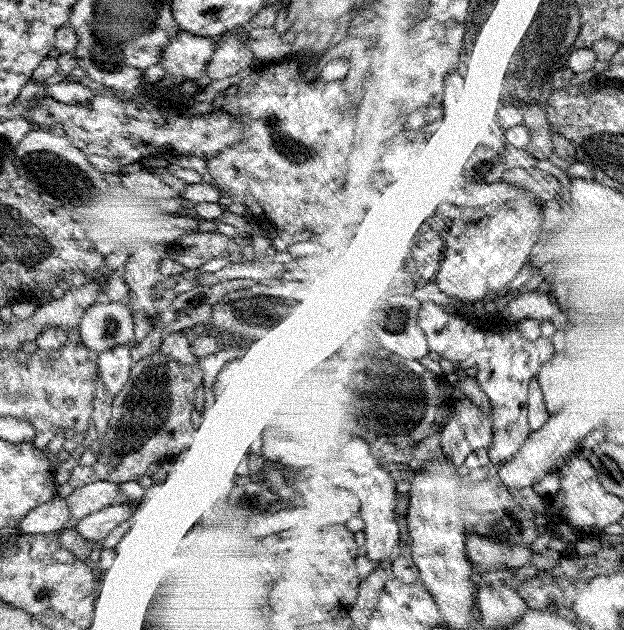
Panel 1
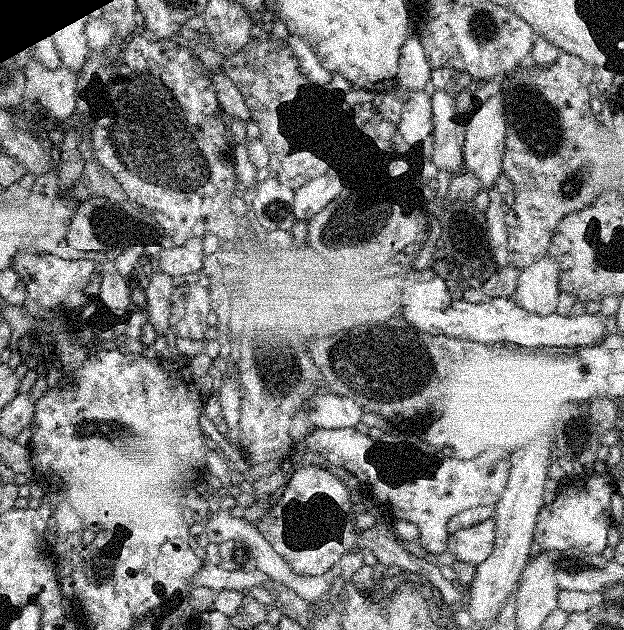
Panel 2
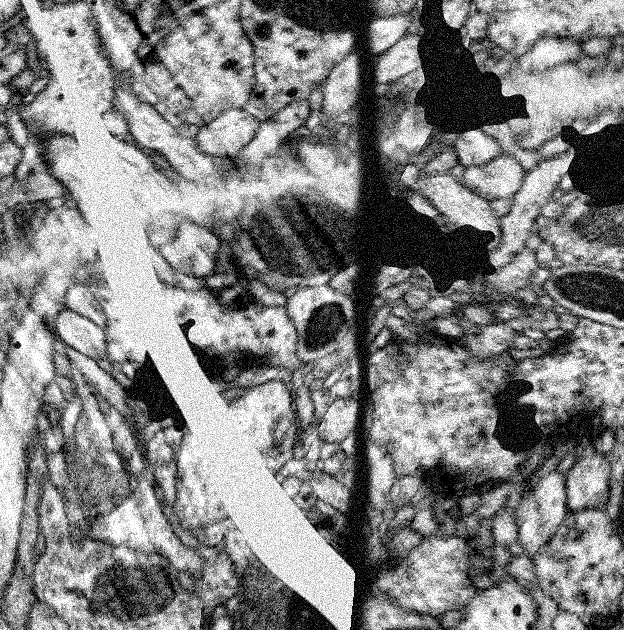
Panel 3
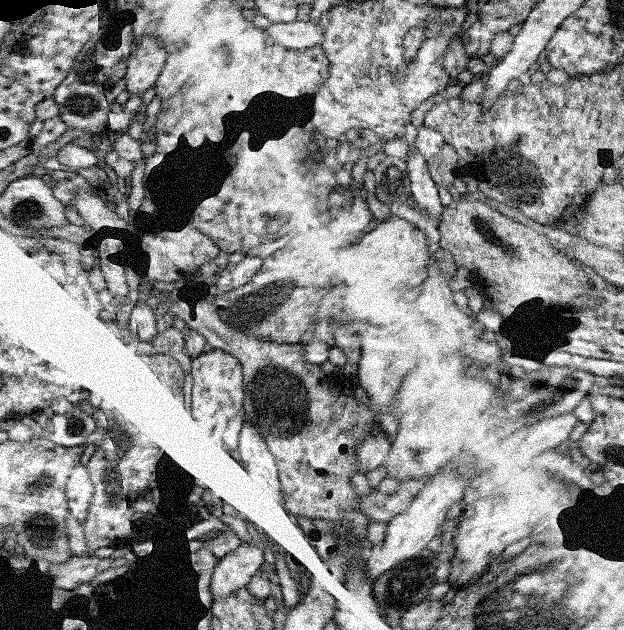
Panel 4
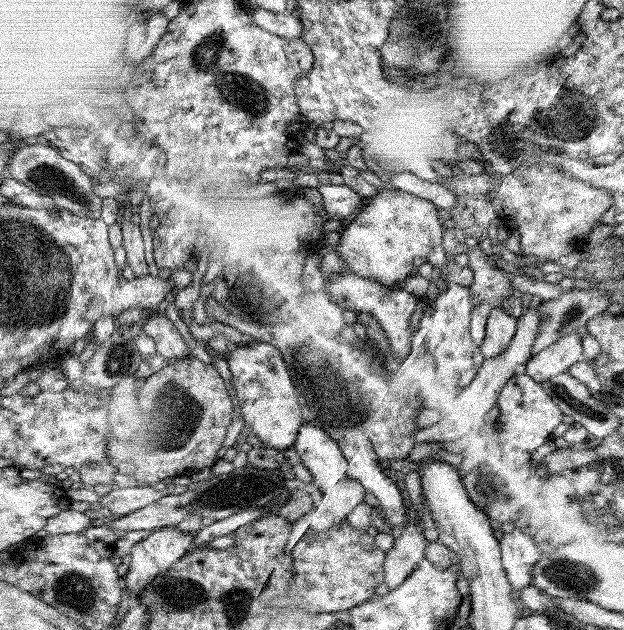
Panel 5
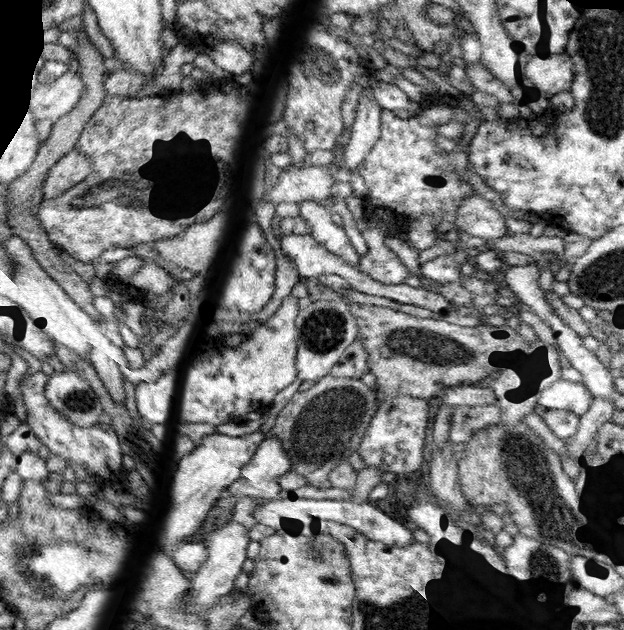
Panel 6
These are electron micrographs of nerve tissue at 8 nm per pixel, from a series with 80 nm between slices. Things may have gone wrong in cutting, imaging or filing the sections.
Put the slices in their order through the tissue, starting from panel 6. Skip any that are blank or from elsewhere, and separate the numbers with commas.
6, 3, 1, 2, 5, 4

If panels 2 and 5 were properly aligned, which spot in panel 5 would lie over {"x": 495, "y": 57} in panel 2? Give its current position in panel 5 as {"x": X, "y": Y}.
{"x": 101, "y": 587}

